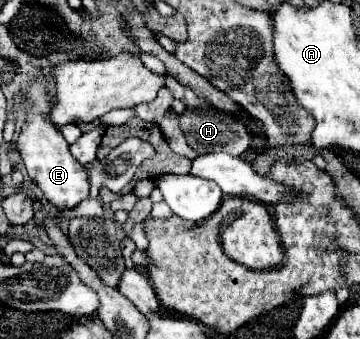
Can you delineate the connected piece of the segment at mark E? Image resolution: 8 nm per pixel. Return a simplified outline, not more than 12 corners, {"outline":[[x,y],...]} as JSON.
{"outline":[[36,70],[16,144],[28,176],[58,210],[88,198],[84,166],[50,120]]}

